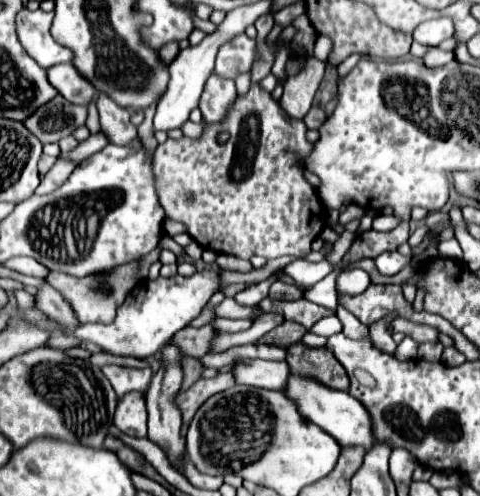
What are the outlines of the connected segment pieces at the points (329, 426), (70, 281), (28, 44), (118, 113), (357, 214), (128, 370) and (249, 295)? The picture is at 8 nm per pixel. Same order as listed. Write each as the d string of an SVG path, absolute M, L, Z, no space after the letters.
M291 373L283 393L297 405L297 411L301 413L301 417L321 427L339 445L361 445L365 449L373 447L373 431L371 431L371 419L367 415L367 409L347 391L335 391L315 379L305 379L301 375Z
M137 261L117 267L113 273L109 275L93 275L87 279L75 279L71 275L63 275L59 271L51 271L47 281L59 291L63 293L63 297L71 303L71 307L77 313L77 319L81 323L111 323L115 319L115 311L117 307L123 303L123 299L127 297L127 293L135 287L137 283Z
M23 7L17 13L15 25L17 25L17 37L23 45L23 49L33 57L43 69L53 67L57 63L73 61L73 53L67 47L61 47L49 33L53 21L53 13L45 13L41 9L29 11Z
M103 93L97 99L97 109L99 109L99 121L101 121L101 131L113 145L131 145L137 135L137 127L129 121L131 113L129 109L123 109L115 105L111 99L107 99Z
M351 203L347 209L343 209L343 213L341 213L341 217L339 217L337 225L333 227L333 231L335 231L337 235L341 235L341 233L343 233L343 225L345 225L347 221L351 221L351 219L361 219L361 217L363 217L363 213L365 213L365 211L363 211L359 205Z
M105 365L101 369L105 377L111 381L115 393L123 397L129 391L145 393L151 381L151 371L145 369L133 369L133 367L119 367L119 365Z
M274 273L271 277L264 280L263 283L255 283L255 285L251 285L249 289L241 291L239 295L235 295L235 301L241 303L241 305L261 303L261 301L267 297L267 289L269 289L269 285L272 285L277 280L278 276Z

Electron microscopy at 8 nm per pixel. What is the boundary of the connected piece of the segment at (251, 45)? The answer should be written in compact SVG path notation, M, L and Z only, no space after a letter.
M245 33L239 37L235 35L233 41L223 43L219 53L217 53L217 63L215 63L215 73L235 79L237 73L241 71L251 71L253 59L255 59L255 41L249 39Z

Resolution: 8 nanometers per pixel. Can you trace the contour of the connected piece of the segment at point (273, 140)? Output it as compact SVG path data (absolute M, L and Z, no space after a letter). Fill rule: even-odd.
M251 83L245 95L237 95L229 107L225 119L217 123L203 123L203 135L199 139L167 139L155 149L153 177L161 207L169 219L187 225L189 235L205 249L217 253L249 259L261 255L275 259L283 255L305 257L311 251L313 239L325 227L325 207L317 197L317 191L303 177L303 159L311 151L311 143L305 139L305 123L289 117L279 101L271 93L263 91L259 83ZM227 131L231 139L225 145L215 141L217 133Z

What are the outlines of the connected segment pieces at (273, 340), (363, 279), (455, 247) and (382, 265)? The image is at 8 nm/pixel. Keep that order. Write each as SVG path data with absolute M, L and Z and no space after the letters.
M283 321L275 329L271 329L267 335L263 335L261 339L257 339L257 343L275 345L275 347L289 347L291 343L301 341L305 333L307 333L307 329L303 325L299 325L295 321Z
M363 269L341 271L337 277L337 293L361 293L369 283L369 275Z
M455 237L449 239L449 241L441 241L437 249L439 249L439 255L441 257L447 257L447 259L461 259L463 257L461 247L459 247L459 243L457 243Z
M389 251L389 253L381 253L381 255L375 259L375 265L377 265L377 269L379 269L381 275L395 275L395 273L399 273L403 267L411 265L411 259L399 255L397 251Z

